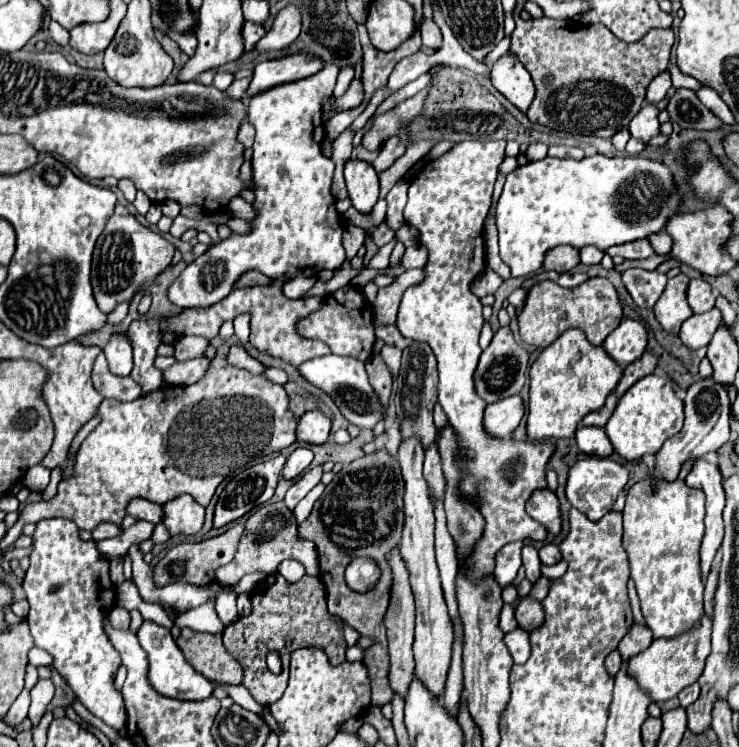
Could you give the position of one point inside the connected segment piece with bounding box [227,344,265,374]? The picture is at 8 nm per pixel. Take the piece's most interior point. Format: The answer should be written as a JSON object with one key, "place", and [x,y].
{"place":[237,357]}

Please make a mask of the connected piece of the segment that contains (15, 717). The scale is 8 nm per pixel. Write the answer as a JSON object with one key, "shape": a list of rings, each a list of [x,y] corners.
{"shape":[[[23,690],[23,692],[19,694],[19,698],[13,702],[11,710],[7,712],[5,722],[7,722],[7,724],[17,724],[17,722],[21,722],[21,720],[27,716],[27,710],[29,710],[29,690]]]}

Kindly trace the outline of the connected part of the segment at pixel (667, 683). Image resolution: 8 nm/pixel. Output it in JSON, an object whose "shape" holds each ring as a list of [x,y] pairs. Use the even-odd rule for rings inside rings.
{"shape":[[[703,616],[701,628],[693,628],[671,640],[665,638],[653,640],[647,650],[629,660],[629,674],[639,684],[639,688],[649,694],[651,702],[669,700],[675,698],[683,688],[687,688],[701,676],[709,650],[711,650],[711,620]]]}

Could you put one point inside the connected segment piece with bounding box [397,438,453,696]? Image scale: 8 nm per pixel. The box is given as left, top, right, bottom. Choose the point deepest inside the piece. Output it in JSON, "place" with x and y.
{"place":[434,632]}

